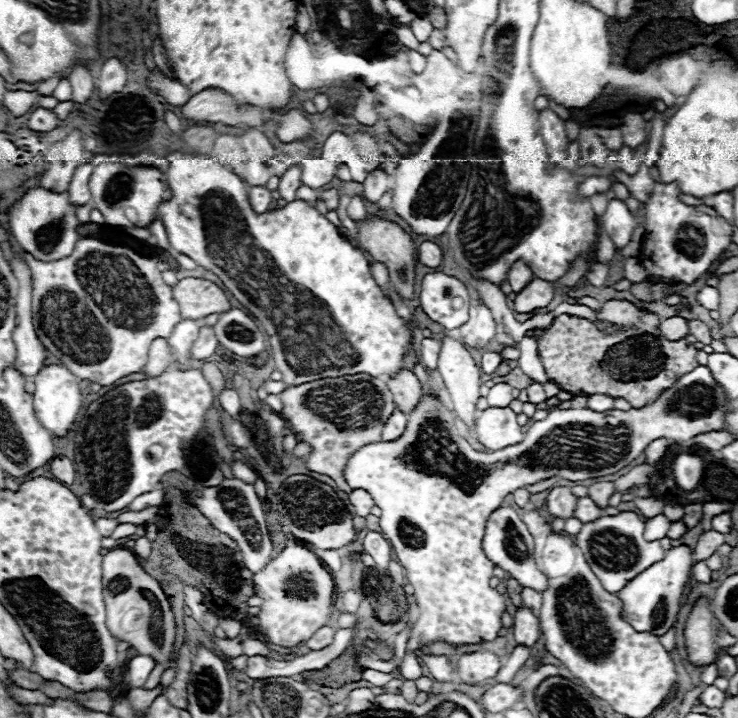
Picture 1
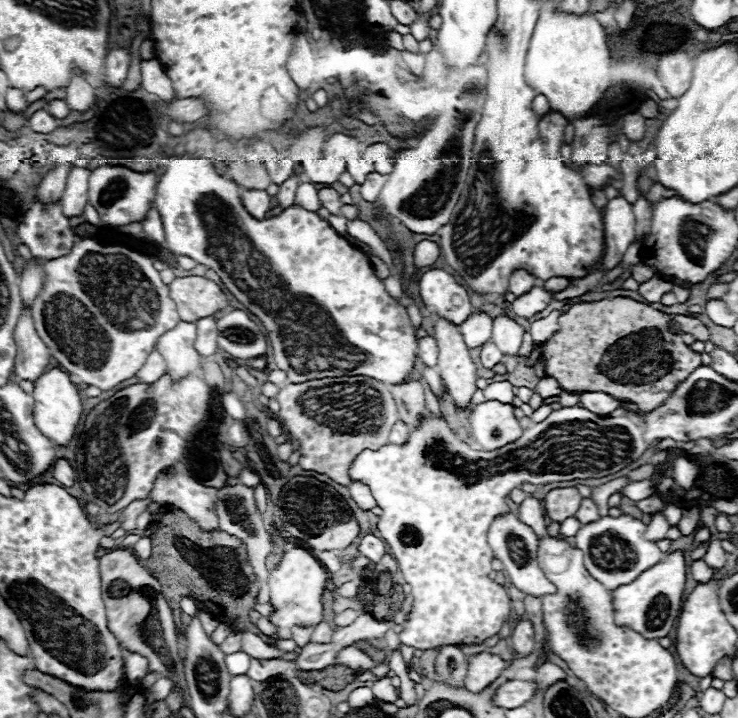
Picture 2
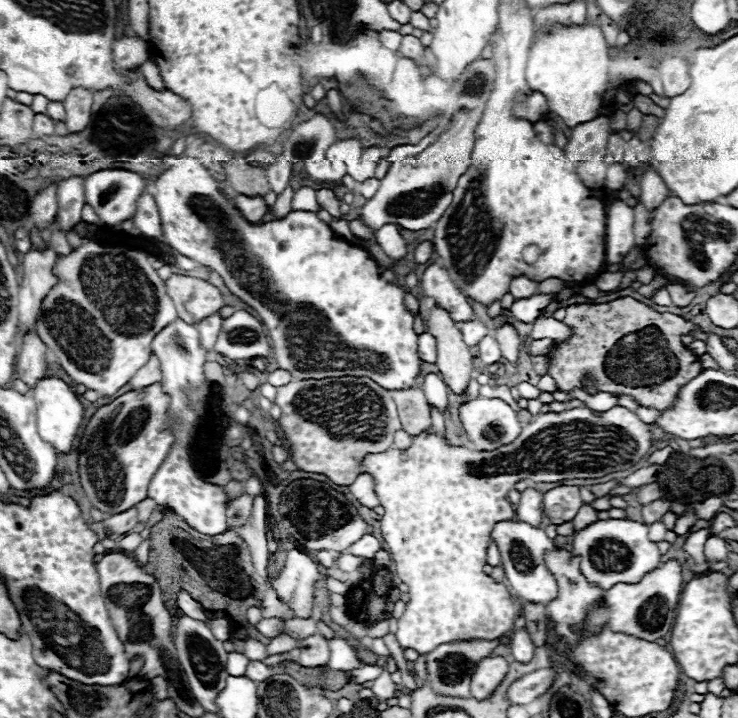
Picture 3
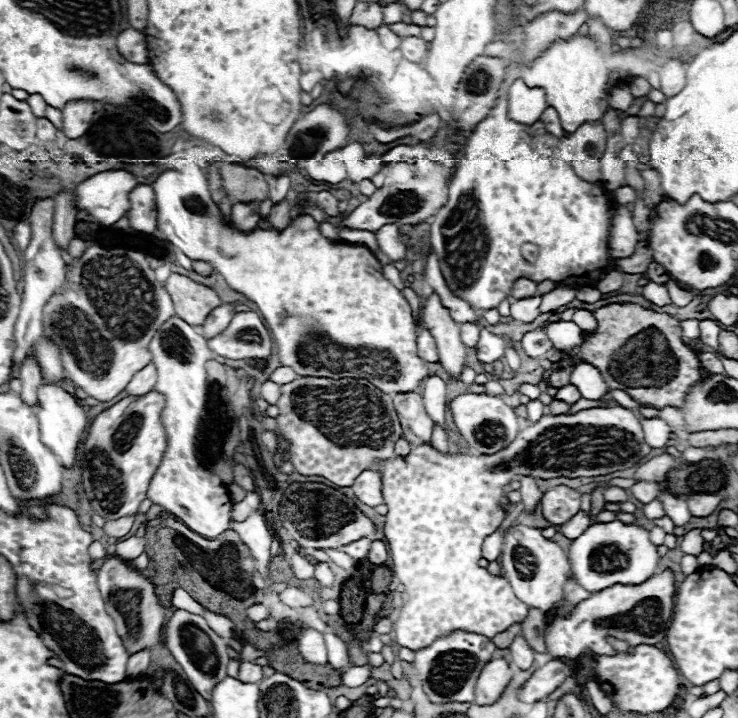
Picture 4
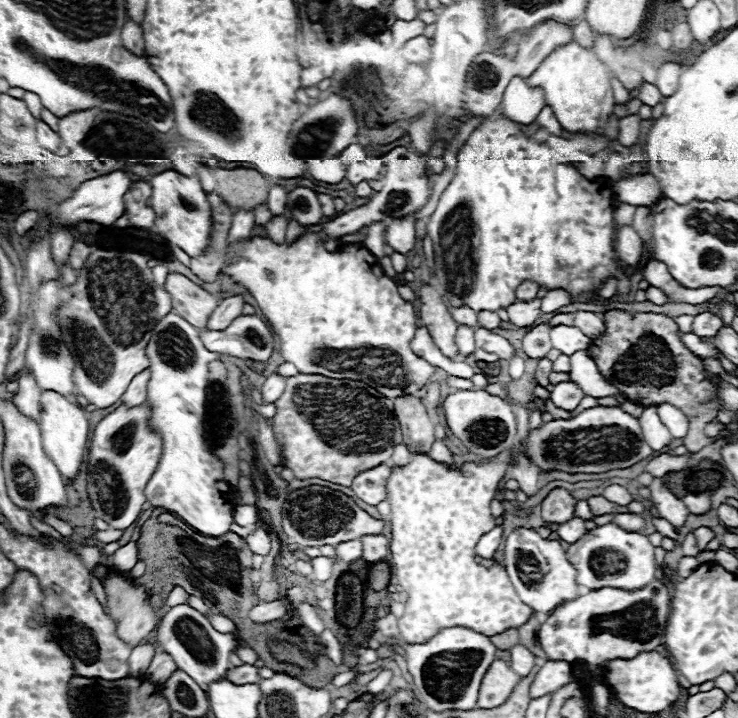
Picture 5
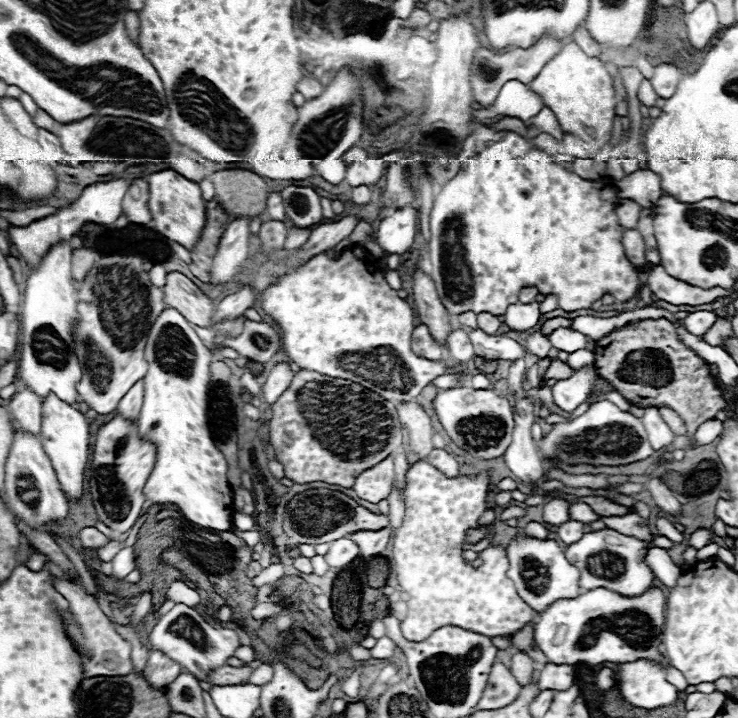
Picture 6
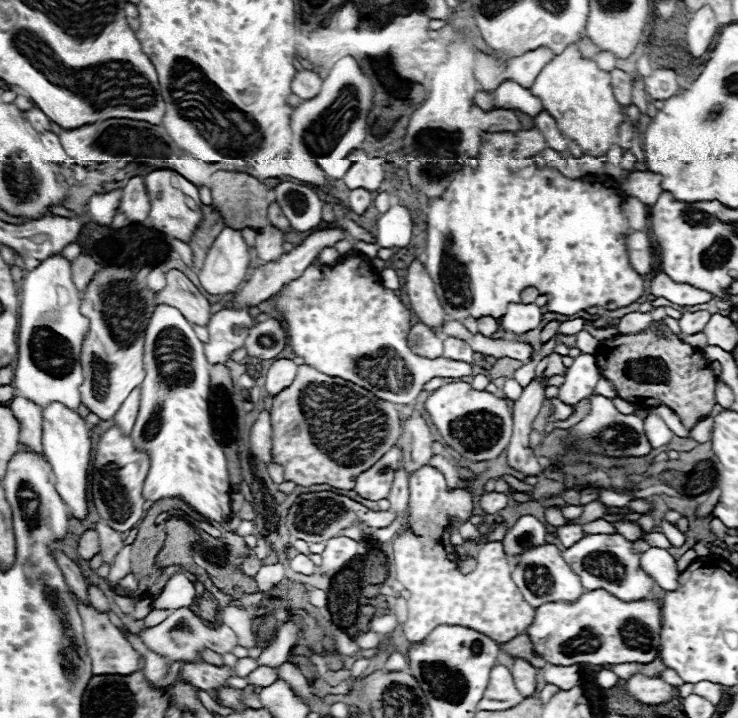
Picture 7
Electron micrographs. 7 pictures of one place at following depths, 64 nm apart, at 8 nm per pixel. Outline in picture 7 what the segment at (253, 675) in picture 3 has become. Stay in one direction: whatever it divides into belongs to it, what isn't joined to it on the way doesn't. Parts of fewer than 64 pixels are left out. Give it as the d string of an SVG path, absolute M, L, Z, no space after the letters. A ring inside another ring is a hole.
M184 664L178 680L188 680L200 690L214 690L226 684L226 680L234 676L228 666L212 666L212 664Z

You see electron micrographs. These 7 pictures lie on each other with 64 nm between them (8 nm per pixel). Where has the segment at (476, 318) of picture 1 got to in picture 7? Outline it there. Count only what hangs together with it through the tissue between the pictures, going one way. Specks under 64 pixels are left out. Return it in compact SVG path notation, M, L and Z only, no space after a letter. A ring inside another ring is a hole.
M450 336L450 338L444 340L444 354L442 356L444 358L452 358L452 360L460 360L460 362L472 364L474 352L472 352L472 348L464 340Z

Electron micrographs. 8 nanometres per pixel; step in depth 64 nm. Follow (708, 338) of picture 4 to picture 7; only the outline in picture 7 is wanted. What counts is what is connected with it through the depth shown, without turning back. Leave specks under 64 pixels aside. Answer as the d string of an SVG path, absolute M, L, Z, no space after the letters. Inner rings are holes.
M700 310L700 312L686 312L682 318L680 318L680 328L684 334L696 334L696 332L702 332L704 326L708 324L710 320L710 312L706 310Z

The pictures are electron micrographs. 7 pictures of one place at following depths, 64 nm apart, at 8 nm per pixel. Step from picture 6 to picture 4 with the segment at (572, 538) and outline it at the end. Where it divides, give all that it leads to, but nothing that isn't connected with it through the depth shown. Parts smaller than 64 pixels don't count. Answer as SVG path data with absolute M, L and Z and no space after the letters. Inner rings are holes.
M578 512L576 516L572 516L566 524L562 524L562 534L566 536L566 538L570 538L570 540L574 540L576 536L580 536L588 526L592 524L592 516L590 516L590 512Z

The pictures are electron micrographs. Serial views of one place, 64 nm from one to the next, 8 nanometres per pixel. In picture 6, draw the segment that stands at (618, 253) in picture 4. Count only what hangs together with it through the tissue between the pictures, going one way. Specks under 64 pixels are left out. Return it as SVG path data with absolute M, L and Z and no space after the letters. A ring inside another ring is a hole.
M624 230L622 232L622 248L624 248L624 254L628 258L628 262L634 266L634 268L642 268L646 264L646 258L644 258L644 238L638 230Z

